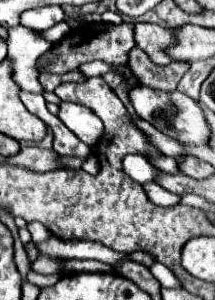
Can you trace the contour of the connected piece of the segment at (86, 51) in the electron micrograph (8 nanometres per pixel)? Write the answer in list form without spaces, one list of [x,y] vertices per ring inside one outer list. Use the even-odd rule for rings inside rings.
[[[87,23],[79,25],[77,29],[71,29],[61,41],[53,43],[51,53],[45,53],[37,59],[37,71],[39,73],[67,73],[77,69],[79,65],[87,61],[101,59],[111,65],[123,65],[127,61],[129,49],[135,47],[133,41],[133,23],[121,23],[121,25],[111,25],[111,23]]]

